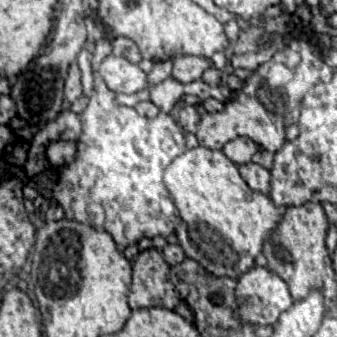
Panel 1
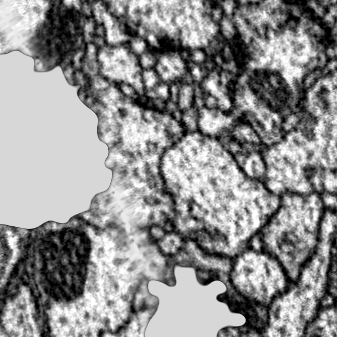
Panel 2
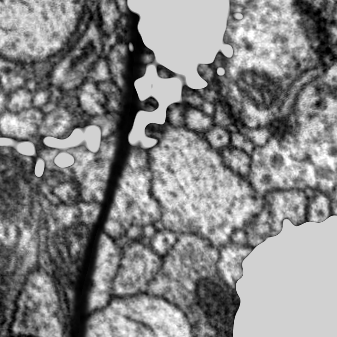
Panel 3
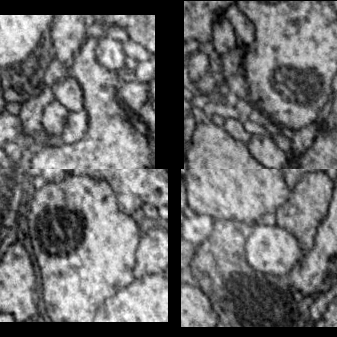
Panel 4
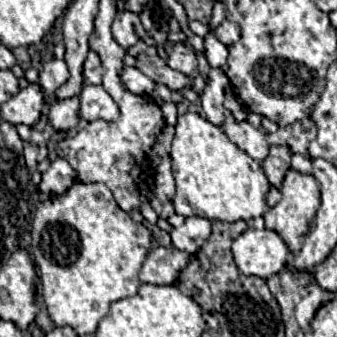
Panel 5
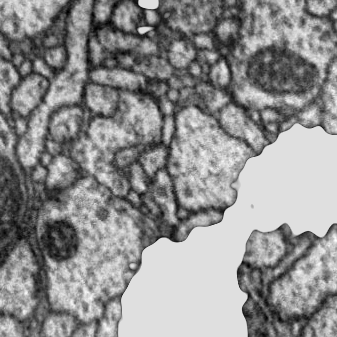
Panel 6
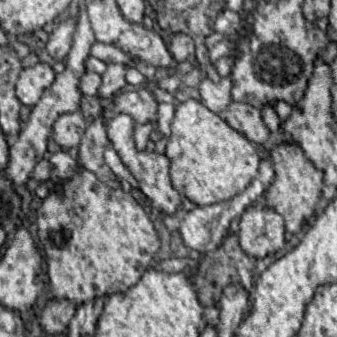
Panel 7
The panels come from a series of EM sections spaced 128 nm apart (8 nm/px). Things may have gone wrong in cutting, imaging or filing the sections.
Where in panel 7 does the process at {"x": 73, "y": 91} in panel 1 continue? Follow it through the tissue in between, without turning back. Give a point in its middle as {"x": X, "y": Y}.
{"x": 68, "y": 132}

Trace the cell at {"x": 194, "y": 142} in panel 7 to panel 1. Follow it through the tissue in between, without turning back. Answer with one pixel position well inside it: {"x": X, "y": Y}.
{"x": 227, "y": 223}

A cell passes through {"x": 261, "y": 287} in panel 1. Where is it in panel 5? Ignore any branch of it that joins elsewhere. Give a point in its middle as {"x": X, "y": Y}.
{"x": 260, "y": 253}

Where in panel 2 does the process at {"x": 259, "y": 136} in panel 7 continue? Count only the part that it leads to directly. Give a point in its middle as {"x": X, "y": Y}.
{"x": 254, "y": 166}

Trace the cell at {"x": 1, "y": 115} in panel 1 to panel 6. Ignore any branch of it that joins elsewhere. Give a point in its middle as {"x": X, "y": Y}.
{"x": 7, "y": 78}

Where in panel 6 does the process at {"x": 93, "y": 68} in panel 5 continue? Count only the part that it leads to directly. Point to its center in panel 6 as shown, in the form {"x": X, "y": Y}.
{"x": 105, "y": 41}

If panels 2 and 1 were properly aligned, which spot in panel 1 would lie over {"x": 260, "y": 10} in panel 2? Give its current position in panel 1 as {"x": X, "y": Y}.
{"x": 263, "y": 16}

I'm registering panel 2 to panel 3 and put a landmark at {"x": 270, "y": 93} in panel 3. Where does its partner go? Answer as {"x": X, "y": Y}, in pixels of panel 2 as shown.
{"x": 285, "y": 89}

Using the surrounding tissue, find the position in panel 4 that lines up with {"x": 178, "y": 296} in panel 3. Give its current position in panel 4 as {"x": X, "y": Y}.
{"x": 203, "y": 286}

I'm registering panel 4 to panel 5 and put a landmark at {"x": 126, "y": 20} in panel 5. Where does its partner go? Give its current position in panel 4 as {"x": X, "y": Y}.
{"x": 112, "y": 34}

